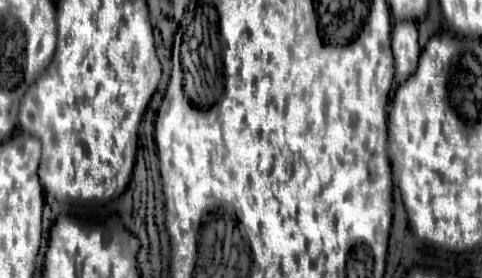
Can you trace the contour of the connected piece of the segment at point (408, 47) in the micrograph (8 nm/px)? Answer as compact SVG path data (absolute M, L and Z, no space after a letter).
M396 21L392 29L392 53L394 53L394 79L396 83L404 83L408 77L416 73L420 45L418 45L418 29L414 21Z

